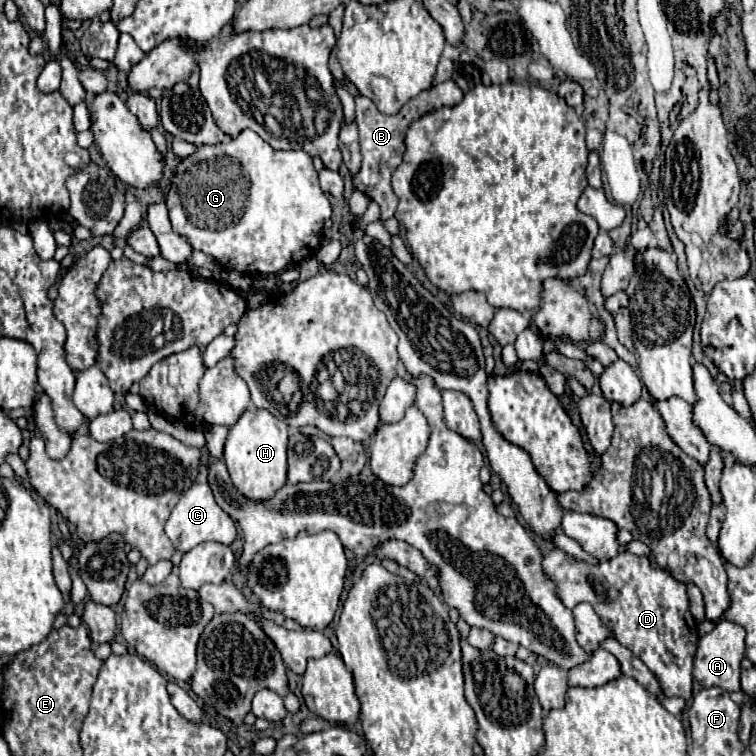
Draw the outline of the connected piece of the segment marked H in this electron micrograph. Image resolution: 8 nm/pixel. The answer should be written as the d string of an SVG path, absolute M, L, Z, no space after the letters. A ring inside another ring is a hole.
M258 407L244 411L244 415L240 415L240 419L230 427L224 445L224 461L234 487L248 499L270 499L286 483L286 445L286 423L280 423L280 419L276 419L270 411Z

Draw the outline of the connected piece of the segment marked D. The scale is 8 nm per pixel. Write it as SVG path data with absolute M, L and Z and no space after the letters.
M554 547L550 555L544 557L544 571L556 581L558 595L568 609L574 609L578 603L590 603L594 611L604 619L604 627L612 631L612 635L620 641L620 645L628 647L632 655L644 661L644 665L656 677L660 689L666 697L680 697L684 701L692 699L692 667L694 667L694 653L698 645L698 623L694 621L688 609L688 595L686 585L672 579L664 569L658 569L650 563L648 557L636 557L628 551L620 551L614 559L590 565L580 561L562 549Z

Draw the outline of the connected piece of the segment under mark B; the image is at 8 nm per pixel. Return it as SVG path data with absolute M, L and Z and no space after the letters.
M428 89L422 91L420 95L412 97L396 115L384 115L376 109L376 105L364 97L364 95L356 95L356 123L360 129L360 151L362 151L362 167L356 175L352 175L352 183L358 191L362 191L364 195L368 195L370 199L374 199L380 205L380 219L376 221L376 227L382 227L382 221L386 221L388 217L394 215L396 207L398 207L398 199L390 187L390 175L392 171L402 163L402 151L404 151L404 133L406 127L420 119L422 115L426 115L428 111L438 109L436 105L436 91Z

